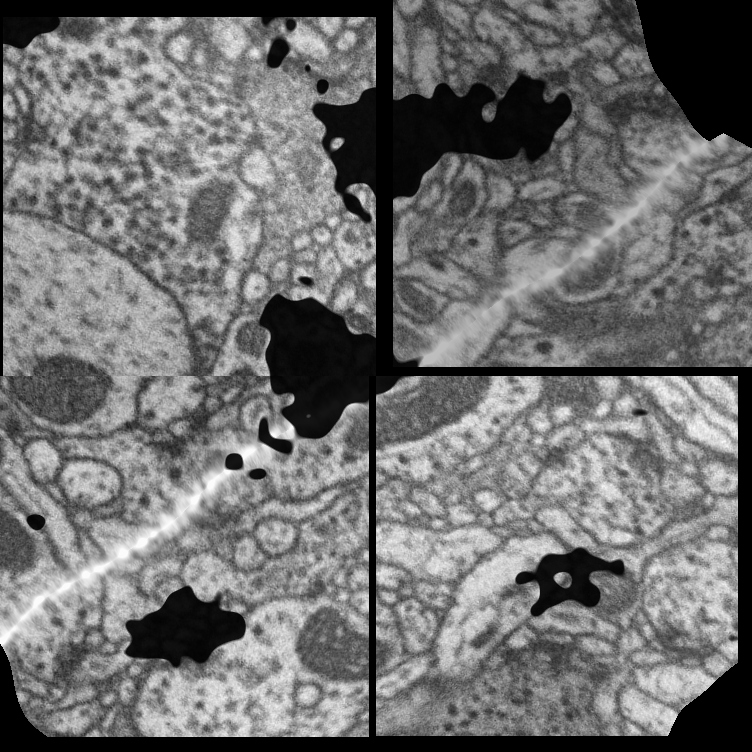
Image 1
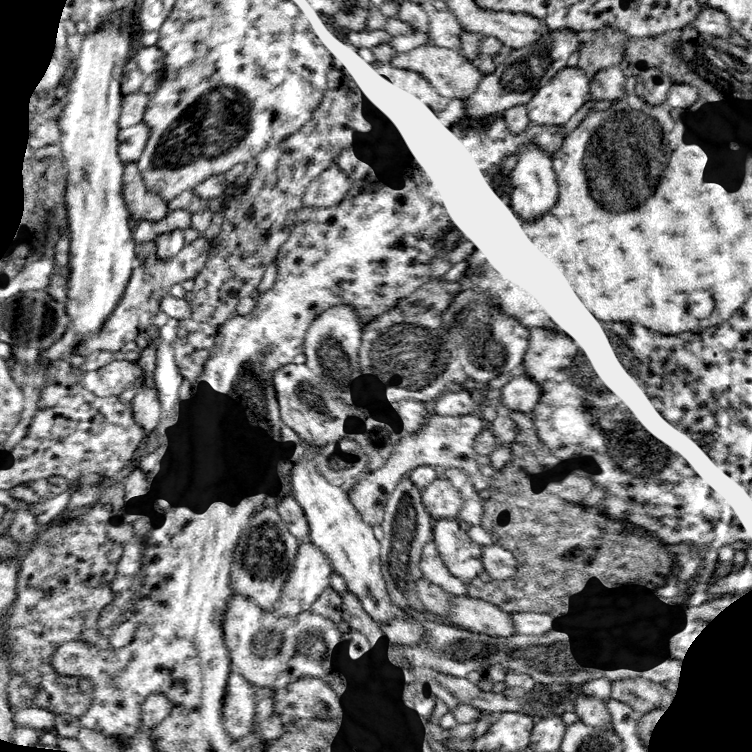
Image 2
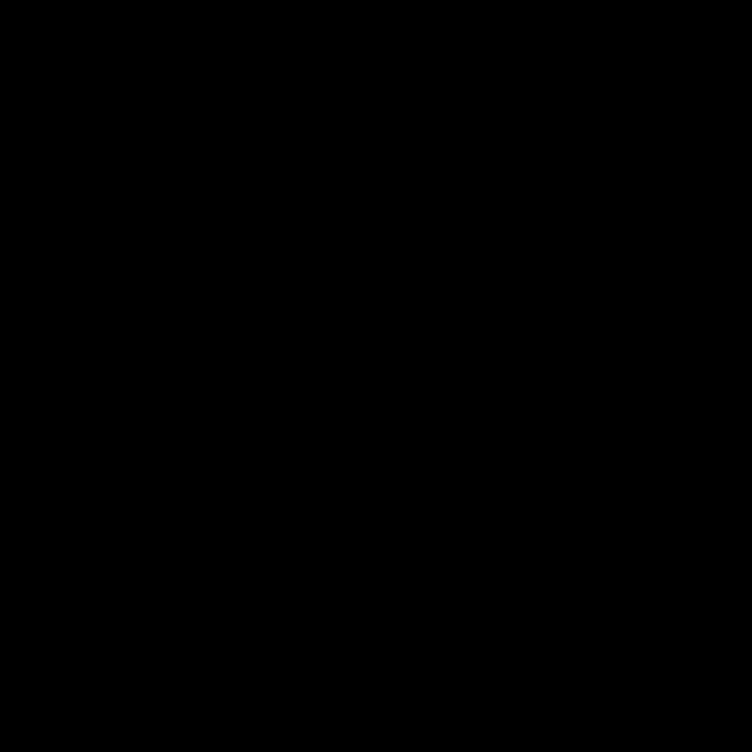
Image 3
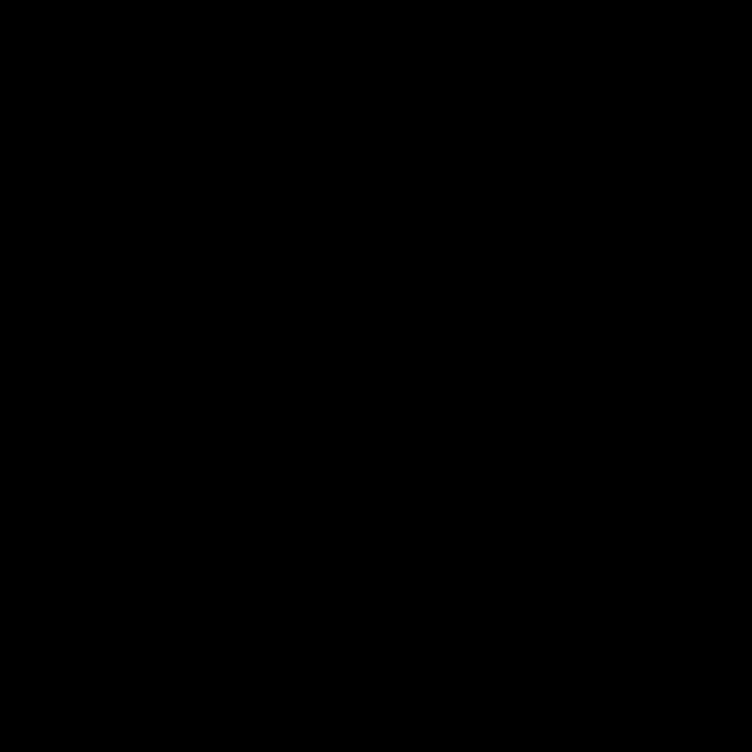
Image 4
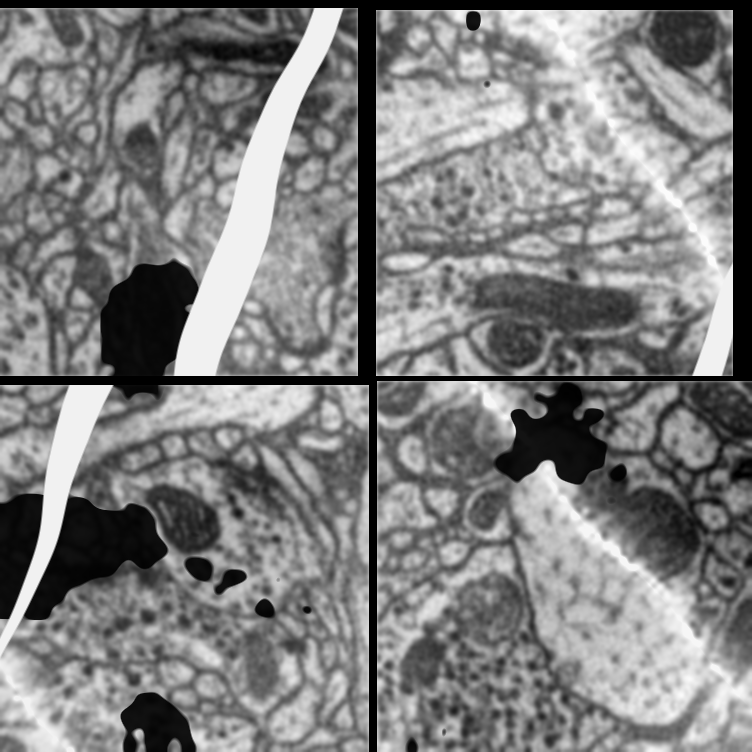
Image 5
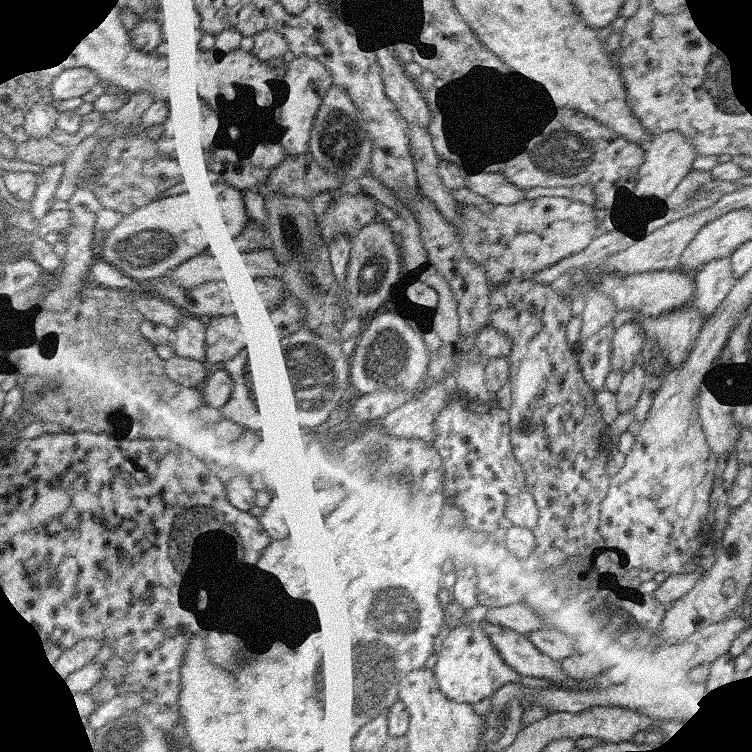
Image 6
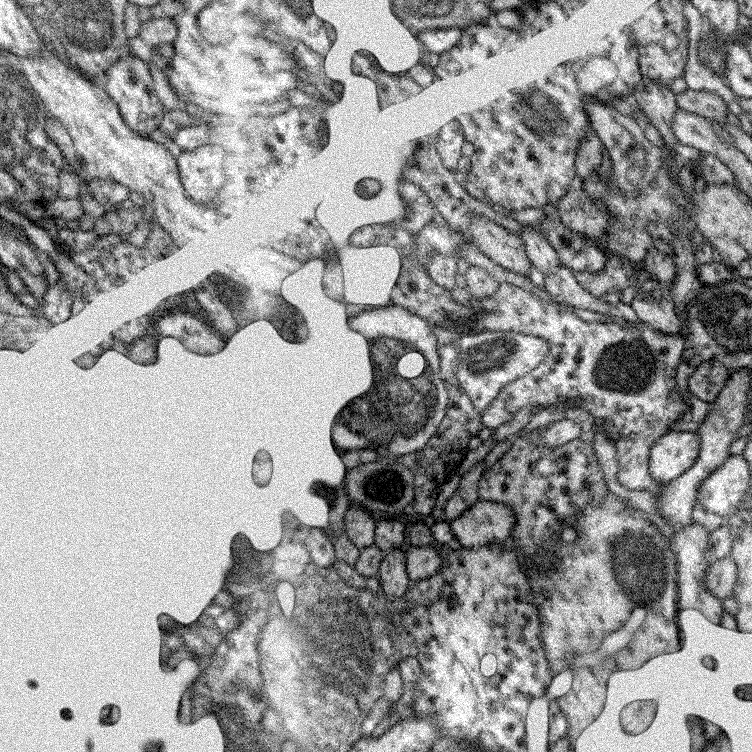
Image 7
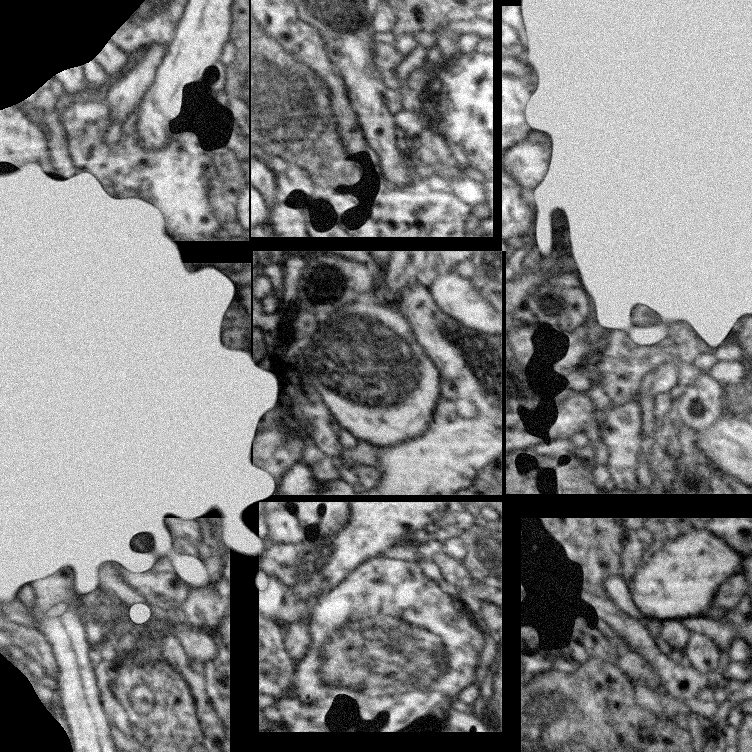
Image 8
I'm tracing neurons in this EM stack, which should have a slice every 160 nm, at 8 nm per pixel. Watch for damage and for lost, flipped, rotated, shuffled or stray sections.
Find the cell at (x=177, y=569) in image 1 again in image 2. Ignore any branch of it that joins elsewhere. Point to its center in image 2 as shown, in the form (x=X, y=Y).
(x=445, y=31)

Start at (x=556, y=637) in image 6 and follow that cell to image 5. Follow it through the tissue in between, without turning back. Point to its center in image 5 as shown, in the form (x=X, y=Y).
(x=337, y=693)

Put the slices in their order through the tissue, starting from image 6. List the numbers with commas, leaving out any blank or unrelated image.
6, 5, 2, 1, 7, 8

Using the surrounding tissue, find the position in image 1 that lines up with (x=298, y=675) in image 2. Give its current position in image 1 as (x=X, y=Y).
(x=627, y=197)

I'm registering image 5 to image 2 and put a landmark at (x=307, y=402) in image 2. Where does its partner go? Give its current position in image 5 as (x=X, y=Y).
(x=686, y=357)

